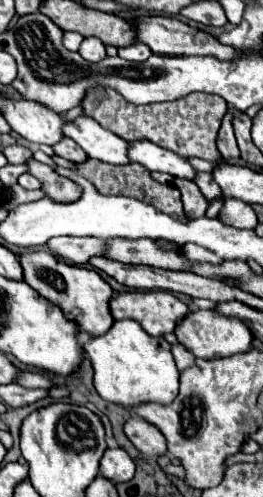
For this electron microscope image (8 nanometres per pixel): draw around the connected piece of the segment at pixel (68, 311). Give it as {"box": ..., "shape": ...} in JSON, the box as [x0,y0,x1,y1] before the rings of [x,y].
{"box":[20,250,114,336],"shape":[[[46,250],[22,254],[20,264],[24,268],[24,280],[40,296],[60,306],[70,320],[76,320],[80,324],[80,330],[86,330],[90,336],[102,336],[104,332],[108,332],[108,328],[112,328],[114,320],[112,320],[112,312],[108,312],[108,300],[112,300],[114,290],[106,280],[102,280],[102,276],[96,270],[66,264],[64,260],[56,258]]]}

